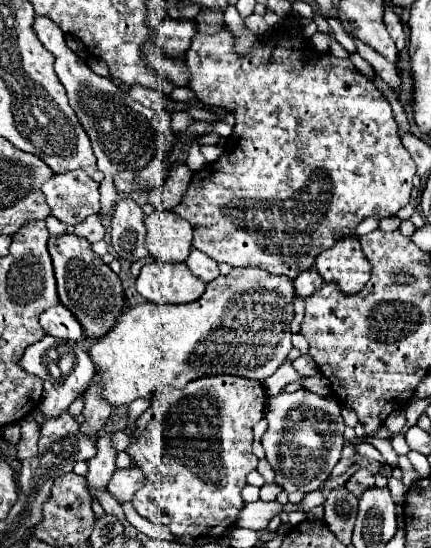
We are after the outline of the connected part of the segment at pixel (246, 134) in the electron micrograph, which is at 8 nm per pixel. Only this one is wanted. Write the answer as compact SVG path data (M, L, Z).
M285 16L283 24L273 30L271 34L263 36L263 44L257 46L253 56L249 58L237 58L233 54L233 34L229 34L225 28L217 34L195 34L189 46L189 70L193 72L193 78L189 82L189 88L193 90L195 98L203 102L205 106L221 106L223 110L231 112L235 116L235 126L233 134L229 138L231 146L225 146L223 156L213 162L203 166L201 170L193 172L193 178L187 186L185 196L181 202L173 208L183 220L187 220L193 228L193 248L205 252L209 258L215 262L227 262L233 268L235 266L257 266L261 270L267 270L275 276L287 276L289 280L297 278L297 272L305 272L315 264L315 258L331 248L335 240L349 238L355 234L355 228L361 220L375 216L375 218L385 218L385 216L395 216L397 210L409 204L409 194L413 188L413 176L415 176L415 162L411 160L409 152L401 146L401 140L397 136L397 122L393 120L393 112L389 102L383 98L383 94L373 86L369 78L365 78L361 72L355 70L355 66L349 60L335 58L333 54L319 54L319 52L309 52L305 48L307 40L301 34L301 28L297 26L297 18Z

